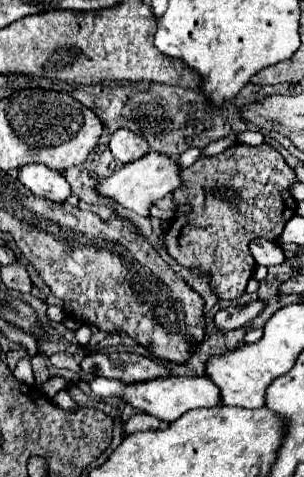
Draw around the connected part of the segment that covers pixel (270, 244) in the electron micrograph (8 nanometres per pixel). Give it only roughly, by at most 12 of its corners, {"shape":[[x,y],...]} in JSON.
{"shape":[[275,241],[249,245],[257,265],[271,267],[285,259]]}

